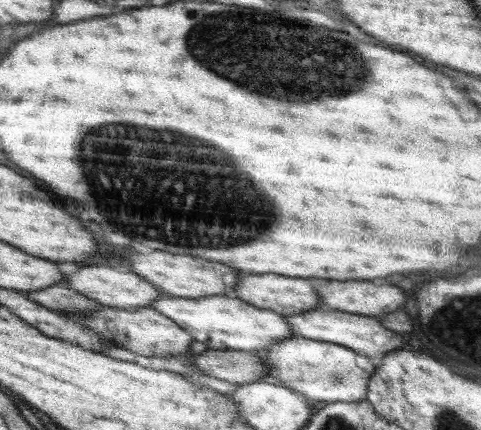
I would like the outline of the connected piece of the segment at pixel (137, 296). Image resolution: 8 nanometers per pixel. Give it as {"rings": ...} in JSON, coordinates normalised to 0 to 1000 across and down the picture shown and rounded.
{"rings":[[[187,616],[170,621],[170,630],[150,635],[137,644],[137,663],[162,681],[200,698],[210,709],[229,714],[252,714],[254,719],[283,719],[293,714],[314,714],[314,707],[331,691],[345,684],[328,665],[304,653],[279,633],[241,630],[229,616]]]}

